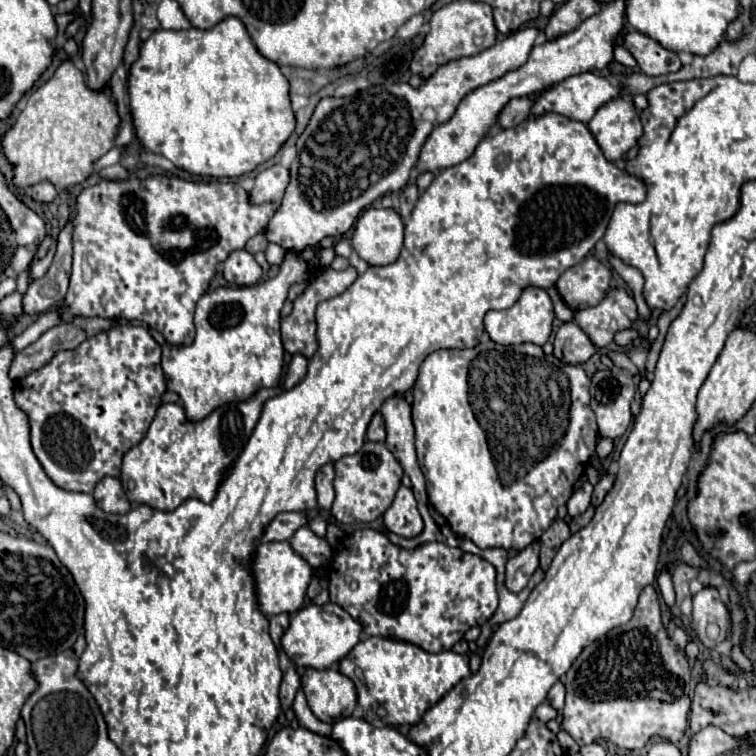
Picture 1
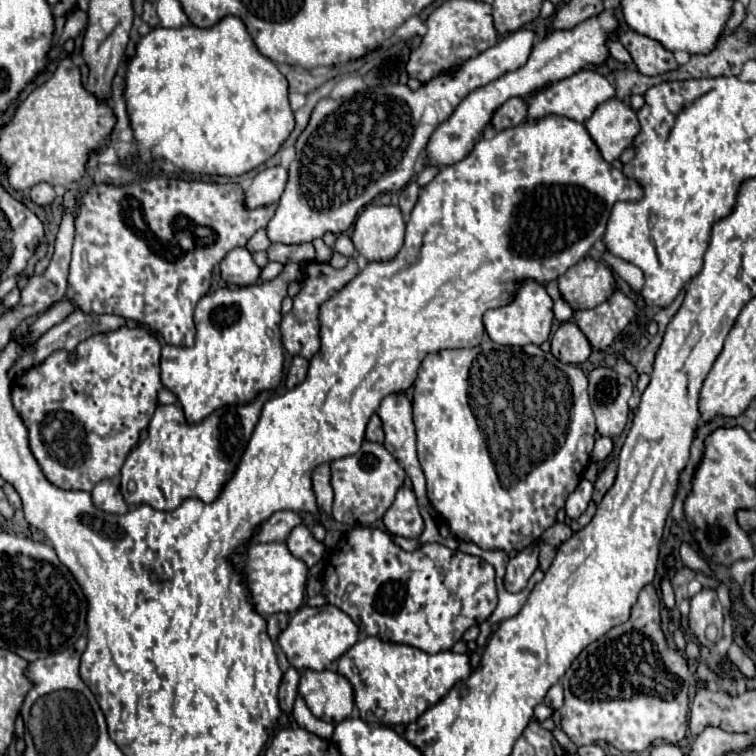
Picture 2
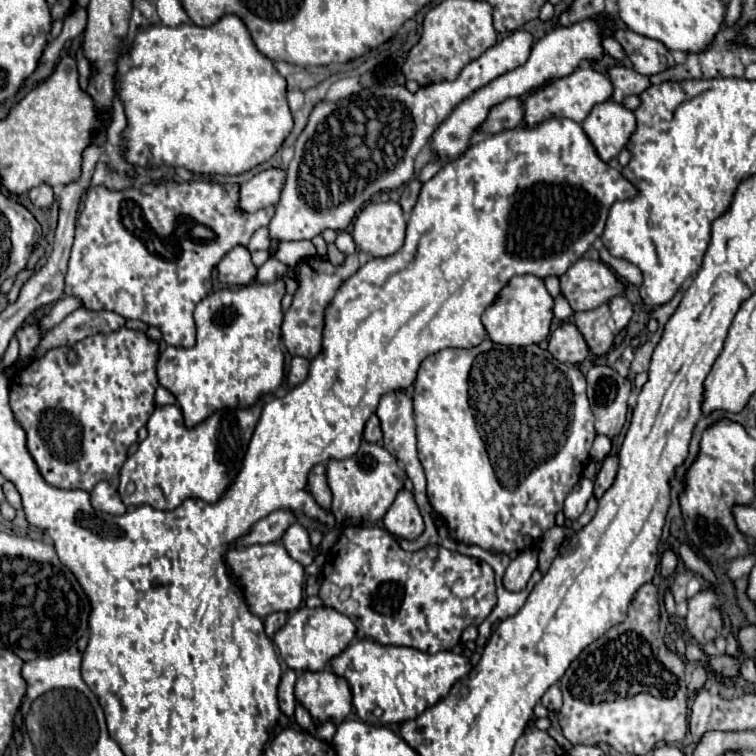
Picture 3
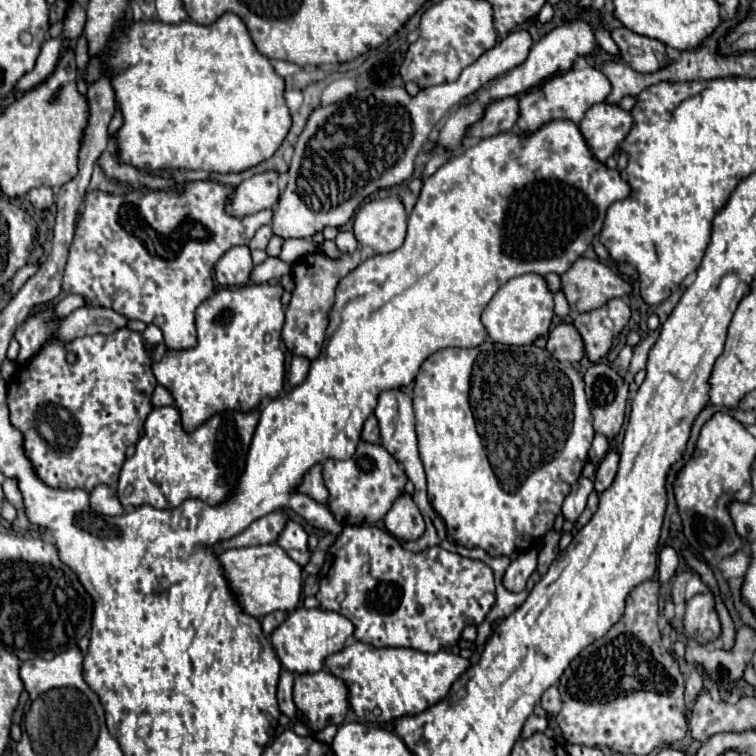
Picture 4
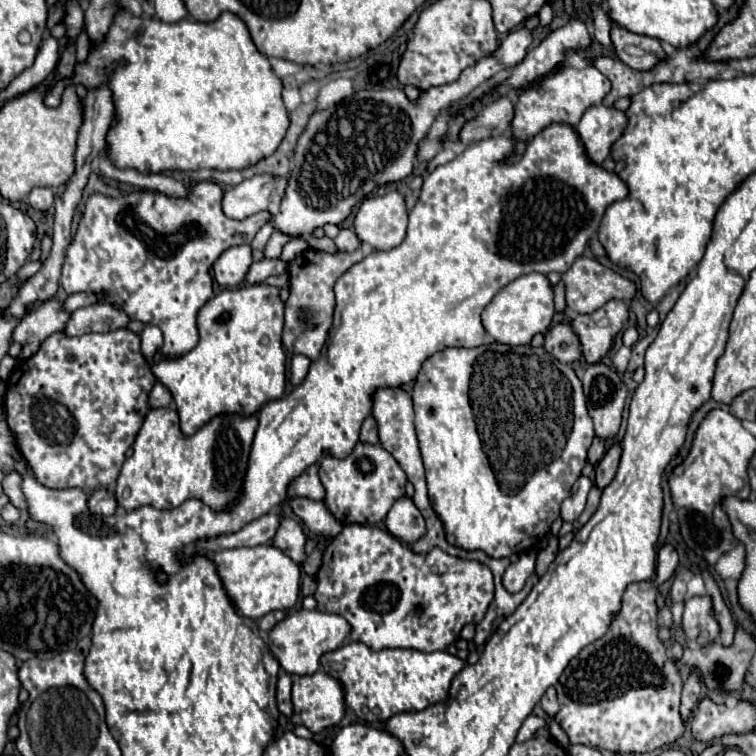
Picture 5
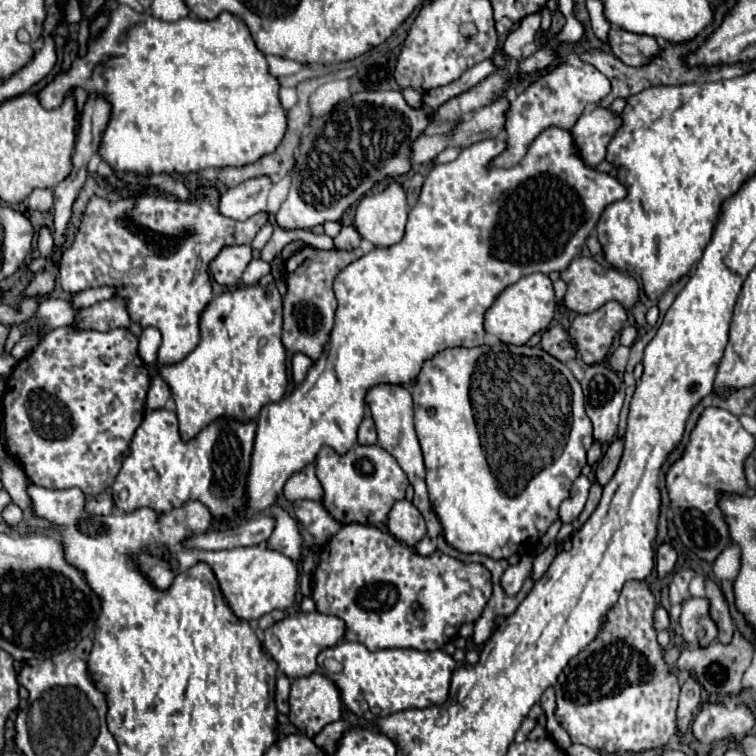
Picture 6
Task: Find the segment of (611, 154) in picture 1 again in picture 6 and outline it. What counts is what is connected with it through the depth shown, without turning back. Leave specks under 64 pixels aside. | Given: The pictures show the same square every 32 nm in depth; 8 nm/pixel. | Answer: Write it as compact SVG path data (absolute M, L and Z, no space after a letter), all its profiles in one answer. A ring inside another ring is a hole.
M594 106L594 110L588 110L578 118L572 134L588 166L598 166L606 158L606 148L618 130L620 114L602 106Z

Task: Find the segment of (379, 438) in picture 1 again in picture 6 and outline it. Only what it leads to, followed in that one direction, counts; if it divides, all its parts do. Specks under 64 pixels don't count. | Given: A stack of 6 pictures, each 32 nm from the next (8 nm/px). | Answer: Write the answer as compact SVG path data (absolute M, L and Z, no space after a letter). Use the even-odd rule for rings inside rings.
M366 416L358 430L358 442L360 444L376 444L376 440L378 440L378 436L376 436L376 428L374 428L374 420L370 416Z

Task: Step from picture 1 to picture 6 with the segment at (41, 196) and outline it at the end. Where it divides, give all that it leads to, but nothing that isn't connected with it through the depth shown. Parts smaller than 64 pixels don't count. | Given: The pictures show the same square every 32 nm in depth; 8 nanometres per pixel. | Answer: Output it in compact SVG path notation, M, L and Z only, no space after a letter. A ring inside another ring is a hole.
M36 188L30 196L28 196L28 206L32 210L40 210L40 212L46 212L52 208L52 202L54 202L54 194L52 190L48 188Z

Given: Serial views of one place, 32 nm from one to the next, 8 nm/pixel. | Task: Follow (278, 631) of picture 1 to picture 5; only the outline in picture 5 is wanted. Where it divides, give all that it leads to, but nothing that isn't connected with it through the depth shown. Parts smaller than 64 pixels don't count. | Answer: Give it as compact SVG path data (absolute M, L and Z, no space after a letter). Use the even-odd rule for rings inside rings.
M276 610L276 612L270 612L270 614L266 614L264 618L260 618L260 622L258 622L258 628L262 630L262 632L270 632L282 618L284 618L286 614L284 612L280 612L280 610Z

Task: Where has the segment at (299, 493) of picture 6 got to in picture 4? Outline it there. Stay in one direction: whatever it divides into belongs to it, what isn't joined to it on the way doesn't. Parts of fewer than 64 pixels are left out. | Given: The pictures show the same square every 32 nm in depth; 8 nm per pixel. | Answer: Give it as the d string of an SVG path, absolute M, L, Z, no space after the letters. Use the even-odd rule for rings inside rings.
M316 464L306 472L304 482L300 486L300 492L308 494L310 498L314 498L316 502L320 502L324 506L328 504L328 488L326 488L324 478L322 478L322 464Z

